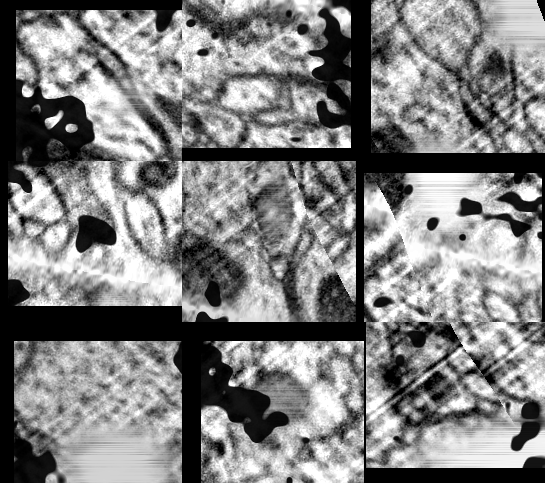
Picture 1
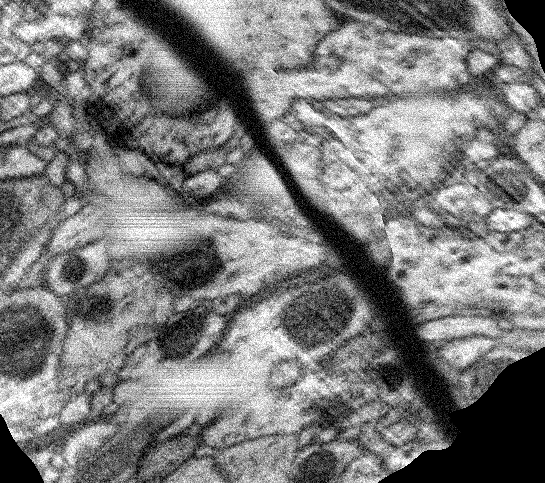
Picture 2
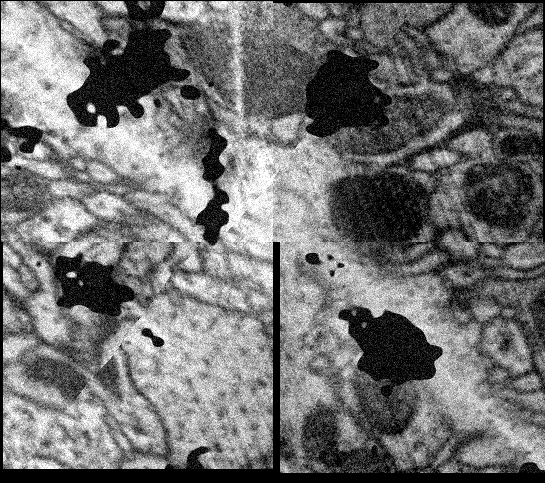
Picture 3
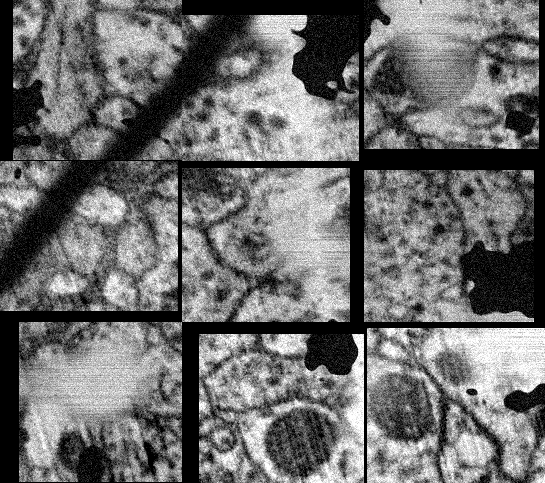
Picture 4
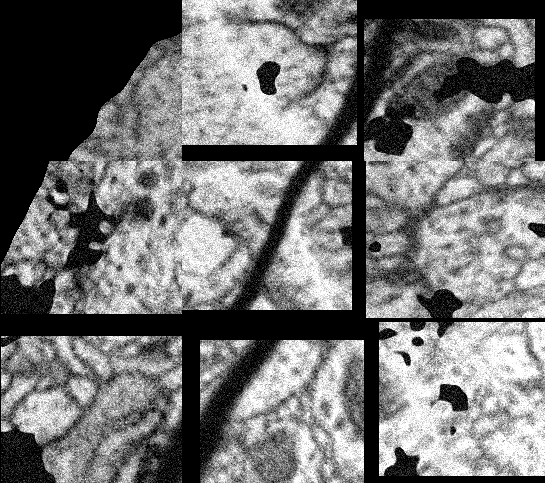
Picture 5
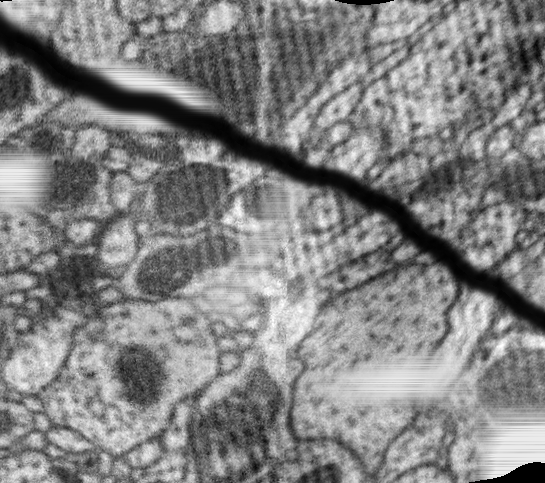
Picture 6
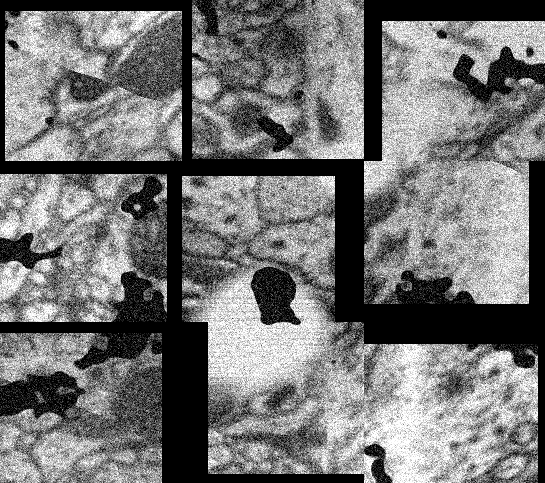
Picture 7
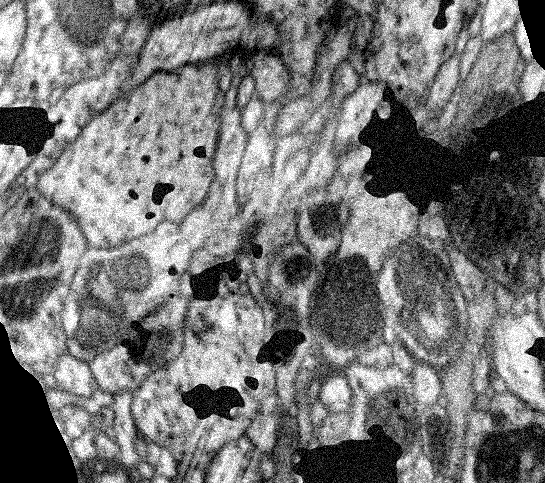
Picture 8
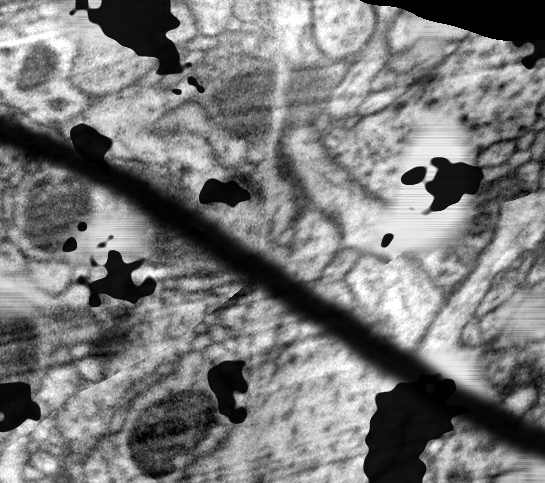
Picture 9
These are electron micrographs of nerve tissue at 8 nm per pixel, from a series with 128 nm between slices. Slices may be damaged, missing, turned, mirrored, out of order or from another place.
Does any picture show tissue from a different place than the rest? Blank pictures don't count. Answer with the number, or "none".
4

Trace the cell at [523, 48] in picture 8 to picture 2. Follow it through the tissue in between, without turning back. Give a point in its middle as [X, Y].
[460, 353]

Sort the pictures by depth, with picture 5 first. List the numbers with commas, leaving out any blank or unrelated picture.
5, 1, 2, 7, 9, 3, 8, 6

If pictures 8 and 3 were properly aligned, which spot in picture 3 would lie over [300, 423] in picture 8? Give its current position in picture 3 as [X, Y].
[485, 263]

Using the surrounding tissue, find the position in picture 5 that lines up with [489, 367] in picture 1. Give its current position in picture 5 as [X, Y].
[540, 189]

